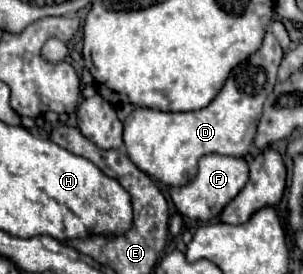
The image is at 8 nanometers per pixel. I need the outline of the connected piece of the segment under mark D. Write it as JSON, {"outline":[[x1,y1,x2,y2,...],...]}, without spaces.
{"outline":[[272,31,266,33,262,47,244,63,232,69,222,91,210,105,198,111,164,113,158,109,136,107,124,121,124,145,136,167,166,185,186,185,196,177,196,165,202,155,220,153,244,157,256,133,262,115,262,103,276,85,276,71,282,61,282,47]]}

